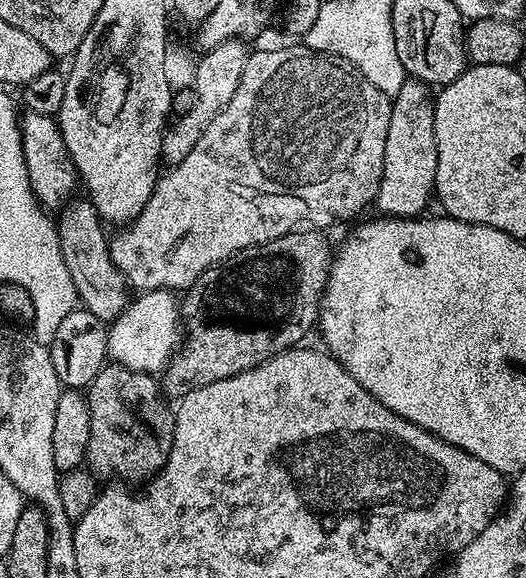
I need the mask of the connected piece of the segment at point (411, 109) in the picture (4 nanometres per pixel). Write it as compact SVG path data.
M406 81L395 93L383 155L383 179L374 205L383 216L415 217L429 206L436 185L438 153L437 136L434 135L435 102L423 82Z

